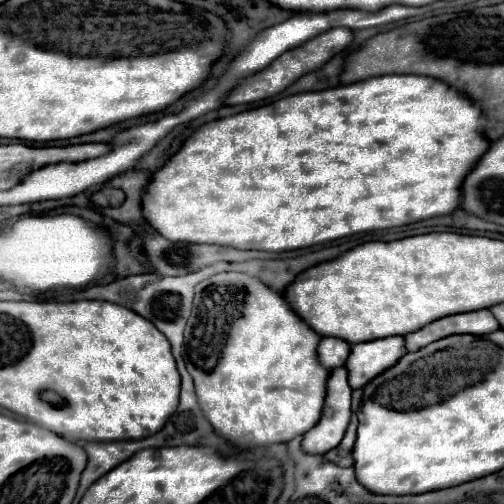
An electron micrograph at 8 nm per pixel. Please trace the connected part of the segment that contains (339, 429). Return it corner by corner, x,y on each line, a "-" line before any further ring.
344,366
334,368
328,378
328,396
324,402
320,422
304,434
302,448
310,454
324,454
340,444
350,424
350,398
352,388
348,386
348,370

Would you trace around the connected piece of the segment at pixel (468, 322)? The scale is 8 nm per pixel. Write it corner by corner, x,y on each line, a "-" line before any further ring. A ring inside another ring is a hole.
476,310
476,312
464,312
464,314
452,314
446,318
440,318
428,326
424,326
422,330
416,330
412,334
406,336
406,350
408,352
416,352
444,336
452,336
452,334
488,334
498,330
500,324
498,320
492,316
490,310

